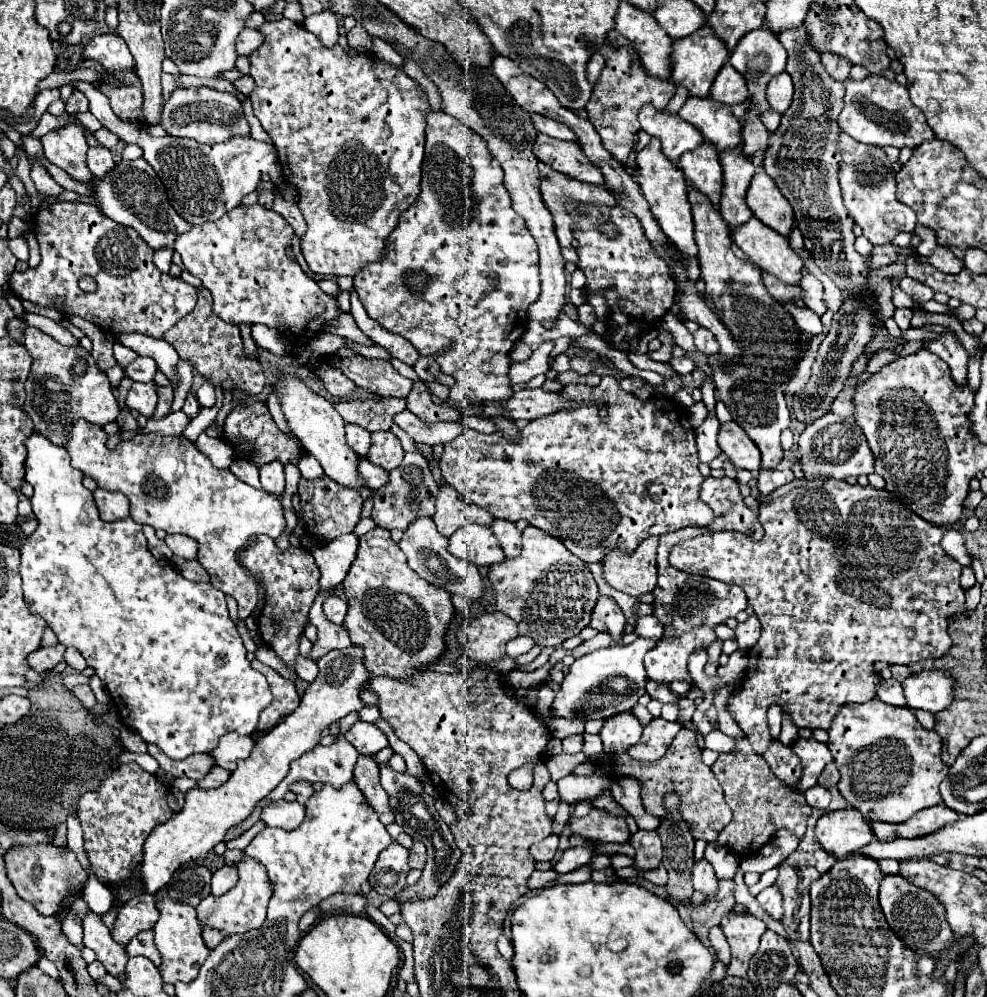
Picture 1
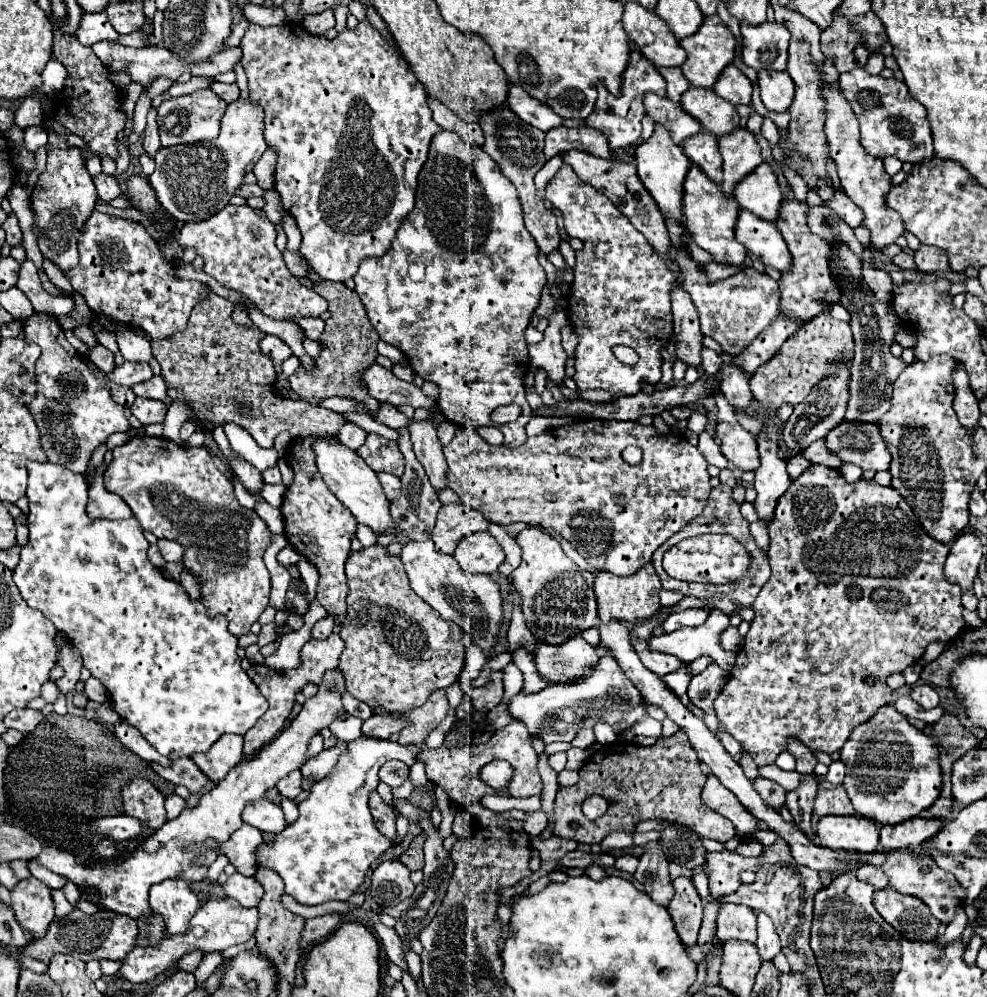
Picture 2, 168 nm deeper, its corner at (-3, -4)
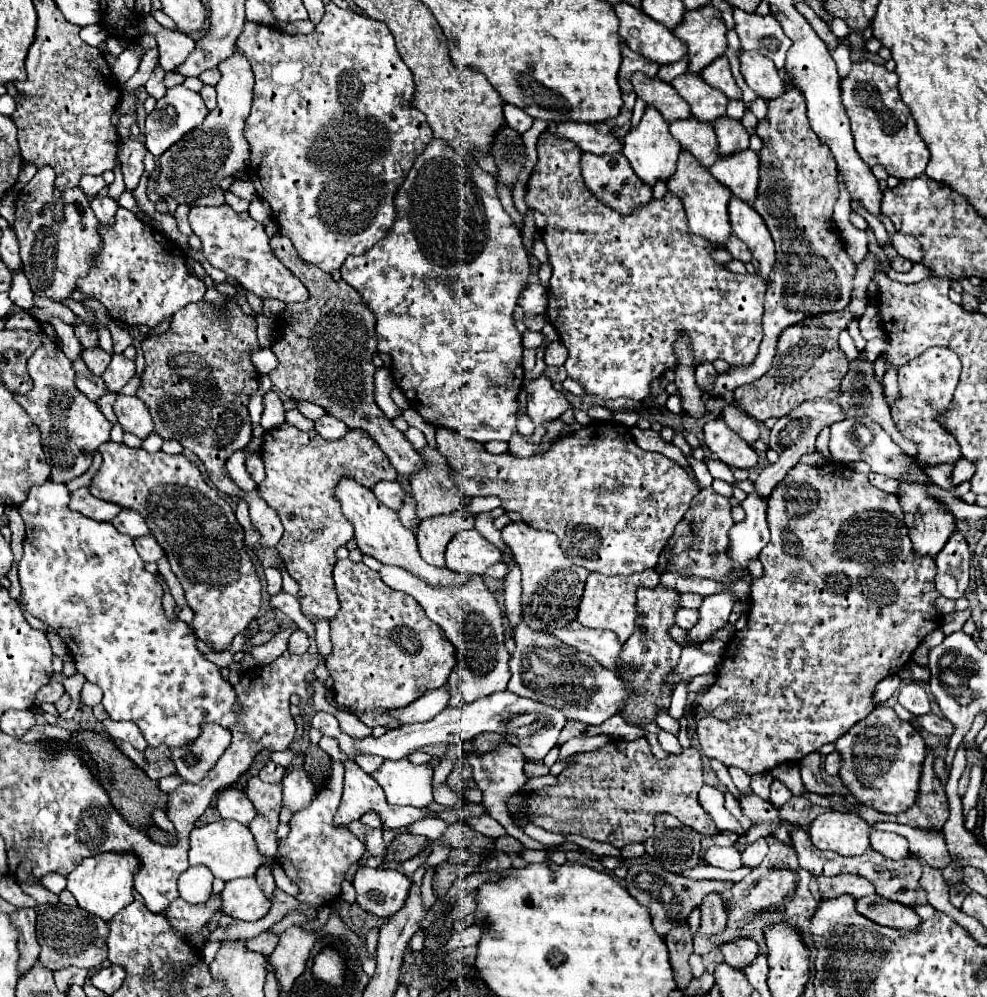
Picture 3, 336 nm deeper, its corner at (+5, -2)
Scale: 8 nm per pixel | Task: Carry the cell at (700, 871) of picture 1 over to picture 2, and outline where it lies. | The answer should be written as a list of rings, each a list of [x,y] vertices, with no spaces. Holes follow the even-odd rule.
[[[720,905],[716,939],[726,941],[746,941],[756,943],[756,913],[742,905]]]

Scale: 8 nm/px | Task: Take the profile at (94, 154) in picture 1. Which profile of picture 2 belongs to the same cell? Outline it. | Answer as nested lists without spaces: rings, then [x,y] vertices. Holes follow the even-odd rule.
[[[100,173],[96,179],[94,179],[94,185],[96,185],[96,191],[98,191],[98,197],[106,203],[110,203],[112,199],[116,199],[120,195],[120,187],[116,183],[114,177],[108,177],[104,173]]]

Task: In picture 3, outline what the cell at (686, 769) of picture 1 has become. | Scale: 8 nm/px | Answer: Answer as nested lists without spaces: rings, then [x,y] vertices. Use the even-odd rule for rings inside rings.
[[[640,737],[636,741],[616,741],[604,745],[602,749],[580,753],[576,761],[558,775],[558,785],[542,787],[530,795],[530,821],[550,833],[576,833],[594,841],[610,843],[614,847],[624,847],[632,841],[646,841],[652,835],[654,819],[658,813],[670,813],[678,817],[684,825],[690,825],[702,837],[716,837],[720,831],[712,817],[700,807],[698,791],[704,785],[700,753],[694,747],[682,747],[682,753],[670,753],[666,759],[656,759],[650,751],[650,743]]]

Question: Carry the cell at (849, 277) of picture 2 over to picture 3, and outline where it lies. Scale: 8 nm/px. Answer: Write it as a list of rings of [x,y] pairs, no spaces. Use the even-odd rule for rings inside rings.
[[[866,359],[850,361],[850,369],[840,383],[838,405],[846,417],[862,419],[870,417],[876,421],[894,441],[902,437],[890,417],[890,407],[884,397],[884,383],[876,379],[874,365]]]

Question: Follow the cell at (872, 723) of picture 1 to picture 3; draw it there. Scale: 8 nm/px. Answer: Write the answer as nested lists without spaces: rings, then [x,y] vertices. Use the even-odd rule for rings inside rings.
[[[878,705],[866,721],[858,721],[854,729],[836,741],[836,751],[842,755],[840,779],[858,803],[886,815],[896,815],[914,805],[926,757],[926,743],[910,723],[898,719],[894,709]]]

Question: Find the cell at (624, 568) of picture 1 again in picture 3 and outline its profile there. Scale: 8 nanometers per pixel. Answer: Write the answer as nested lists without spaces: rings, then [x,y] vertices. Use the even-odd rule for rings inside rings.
[[[646,569],[642,573],[634,573],[630,577],[606,577],[602,573],[590,573],[586,579],[586,589],[580,601],[580,609],[578,609],[578,621],[584,627],[592,627],[592,629],[610,629],[614,633],[618,633],[618,639],[626,641],[626,637],[630,637],[636,629],[636,591],[640,587],[654,587],[660,583],[660,575],[656,573],[656,569]]]

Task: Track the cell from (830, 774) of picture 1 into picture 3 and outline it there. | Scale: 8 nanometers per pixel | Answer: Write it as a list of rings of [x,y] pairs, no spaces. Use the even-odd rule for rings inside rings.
[[[834,751],[830,755],[826,755],[826,761],[824,761],[824,771],[828,775],[838,775],[838,769],[840,769],[840,755]]]

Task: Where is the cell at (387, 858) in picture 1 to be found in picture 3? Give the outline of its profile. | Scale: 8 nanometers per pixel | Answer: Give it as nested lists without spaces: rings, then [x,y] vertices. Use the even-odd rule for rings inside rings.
[[[360,867],[354,877],[358,905],[378,917],[392,917],[408,895],[412,881],[396,869]]]

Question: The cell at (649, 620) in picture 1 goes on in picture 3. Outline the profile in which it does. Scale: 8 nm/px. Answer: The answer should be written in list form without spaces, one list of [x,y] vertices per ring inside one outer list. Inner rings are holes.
[[[678,609],[674,621],[678,627],[690,629],[690,625],[694,625],[698,621],[698,611],[696,609]]]

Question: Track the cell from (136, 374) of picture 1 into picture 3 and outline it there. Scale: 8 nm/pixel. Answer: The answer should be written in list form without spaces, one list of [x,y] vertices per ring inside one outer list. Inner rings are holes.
[[[120,353],[120,355],[112,355],[112,363],[108,365],[102,377],[106,381],[108,391],[118,393],[134,375],[136,375],[136,363]]]

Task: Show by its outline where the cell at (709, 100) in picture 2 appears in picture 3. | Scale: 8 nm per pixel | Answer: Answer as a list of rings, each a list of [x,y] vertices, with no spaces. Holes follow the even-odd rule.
[[[684,73],[672,81],[672,87],[690,105],[692,115],[698,121],[714,123],[716,119],[726,115],[726,105],[728,105],[726,95],[722,95],[722,93],[714,91],[710,85],[706,85],[700,75]]]

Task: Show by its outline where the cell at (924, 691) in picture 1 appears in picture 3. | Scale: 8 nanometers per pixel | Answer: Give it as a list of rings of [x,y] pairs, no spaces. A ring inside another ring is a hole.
[[[908,683],[898,691],[898,703],[912,715],[922,715],[930,711],[930,701],[926,691],[918,683]]]

